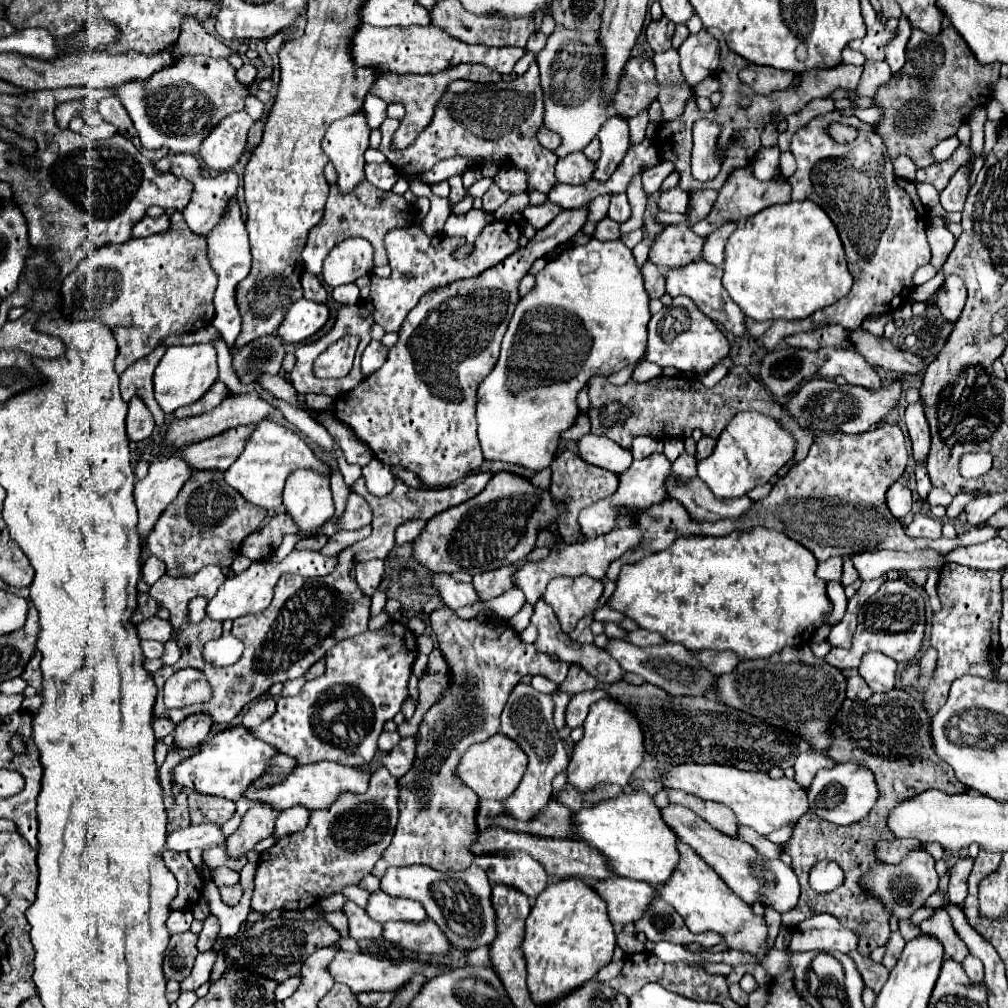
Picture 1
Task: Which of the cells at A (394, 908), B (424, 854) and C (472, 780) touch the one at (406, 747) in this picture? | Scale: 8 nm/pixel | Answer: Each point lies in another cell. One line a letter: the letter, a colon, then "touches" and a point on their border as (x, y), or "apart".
A: apart
B: touches (414, 758)
C: apart

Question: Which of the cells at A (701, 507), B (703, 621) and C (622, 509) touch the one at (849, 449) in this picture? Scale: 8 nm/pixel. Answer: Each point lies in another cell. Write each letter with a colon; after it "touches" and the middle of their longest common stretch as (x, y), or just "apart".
A: touches (702, 520)
B: touches (721, 535)
C: touches (648, 508)

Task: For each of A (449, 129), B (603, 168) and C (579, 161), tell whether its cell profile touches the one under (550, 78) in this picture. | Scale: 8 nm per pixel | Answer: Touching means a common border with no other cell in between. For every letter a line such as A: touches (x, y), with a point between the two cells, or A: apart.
A: touches (542, 91)
B: touches (603, 123)
C: touches (571, 153)

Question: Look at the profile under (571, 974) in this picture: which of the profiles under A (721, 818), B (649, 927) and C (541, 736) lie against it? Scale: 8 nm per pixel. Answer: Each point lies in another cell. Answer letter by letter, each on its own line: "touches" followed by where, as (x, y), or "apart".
A: apart
B: apart
C: apart

